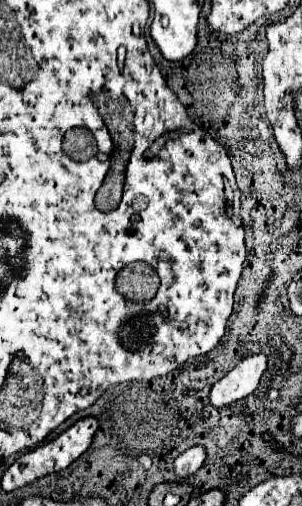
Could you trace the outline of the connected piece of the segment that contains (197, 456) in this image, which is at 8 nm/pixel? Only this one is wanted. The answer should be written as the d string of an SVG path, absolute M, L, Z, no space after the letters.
M194 445L194 447L186 449L184 453L180 453L180 455L176 457L176 461L174 461L174 471L176 471L178 479L184 481L184 479L188 479L192 473L196 473L196 471L202 467L204 459L206 459L206 449L200 447L200 445Z

